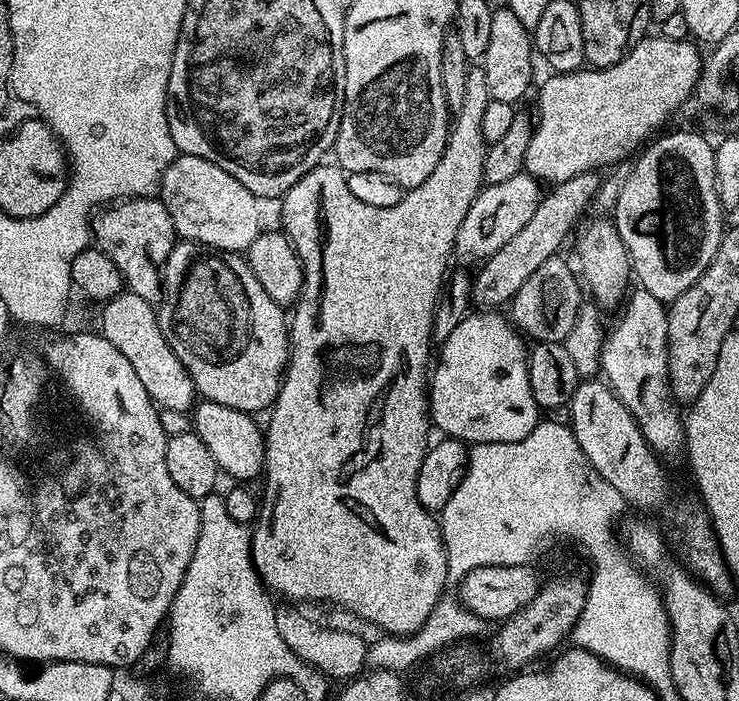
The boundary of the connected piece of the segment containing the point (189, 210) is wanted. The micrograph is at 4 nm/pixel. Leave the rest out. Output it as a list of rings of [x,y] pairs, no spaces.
[[[181,153],[164,171],[159,197],[181,239],[217,251],[246,252],[262,230],[259,199],[233,175],[197,155]]]

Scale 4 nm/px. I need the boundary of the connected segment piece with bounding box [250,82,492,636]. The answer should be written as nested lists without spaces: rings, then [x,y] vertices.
[[[476,82],[476,92],[466,92],[462,110],[458,110],[451,121],[448,141],[438,166],[434,166],[426,182],[422,182],[417,188],[407,189],[397,204],[371,204],[370,201],[356,196],[355,190],[348,185],[349,177],[344,169],[332,162],[322,162],[314,170],[298,178],[298,182],[294,182],[294,186],[290,186],[290,190],[284,193],[279,201],[280,220],[284,223],[282,231],[300,260],[302,279],[300,297],[296,299],[290,312],[288,367],[284,370],[280,393],[276,395],[276,402],[270,409],[272,417],[268,420],[268,428],[266,424],[262,473],[264,497],[259,497],[259,513],[250,528],[253,565],[269,593],[276,596],[278,594],[288,602],[325,600],[328,604],[349,608],[354,615],[377,624],[381,628],[379,631],[389,636],[411,636],[413,632],[417,632],[422,622],[430,618],[437,602],[445,595],[444,584],[449,583],[446,546],[440,522],[433,513],[424,509],[422,502],[418,502],[416,483],[422,458],[430,447],[428,393],[430,361],[434,356],[432,323],[440,293],[450,272],[448,259],[453,259],[456,250],[458,226],[462,226],[466,210],[470,210],[474,198],[486,184],[483,167],[486,165],[489,144],[486,138],[482,138],[482,118],[491,99],[492,95],[486,82]]]

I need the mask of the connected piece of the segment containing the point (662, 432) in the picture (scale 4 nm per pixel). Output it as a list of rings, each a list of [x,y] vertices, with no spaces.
[[[636,290],[631,293],[628,304],[628,316],[624,316],[613,328],[610,334],[604,338],[604,353],[600,355],[602,372],[605,377],[616,376],[610,380],[610,387],[619,396],[622,403],[628,407],[630,414],[636,420],[641,434],[652,451],[661,457],[667,458],[671,452],[676,452],[685,447],[686,437],[684,434],[685,421],[682,419],[681,409],[674,399],[670,387],[668,374],[668,314],[665,305],[654,294],[643,290]]]

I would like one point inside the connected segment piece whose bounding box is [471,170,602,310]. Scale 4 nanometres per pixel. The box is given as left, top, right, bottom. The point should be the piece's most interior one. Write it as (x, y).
(499, 278)

